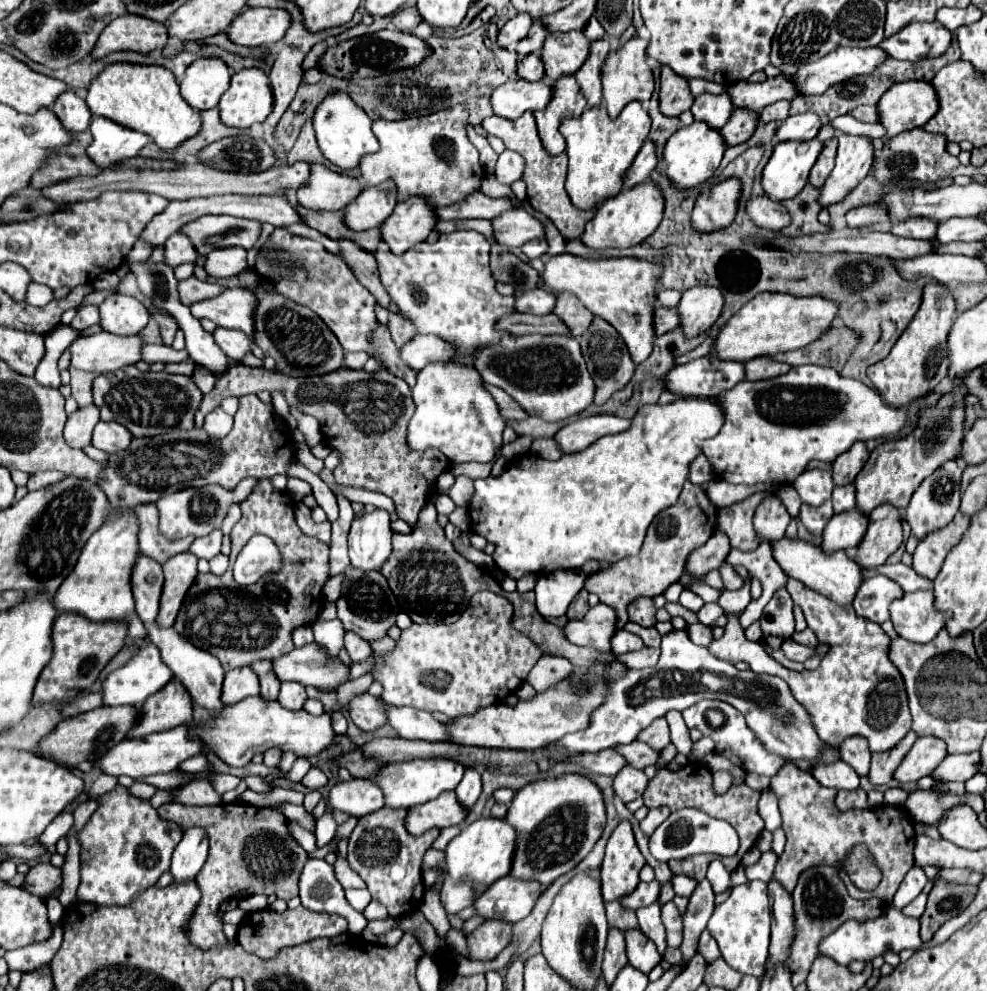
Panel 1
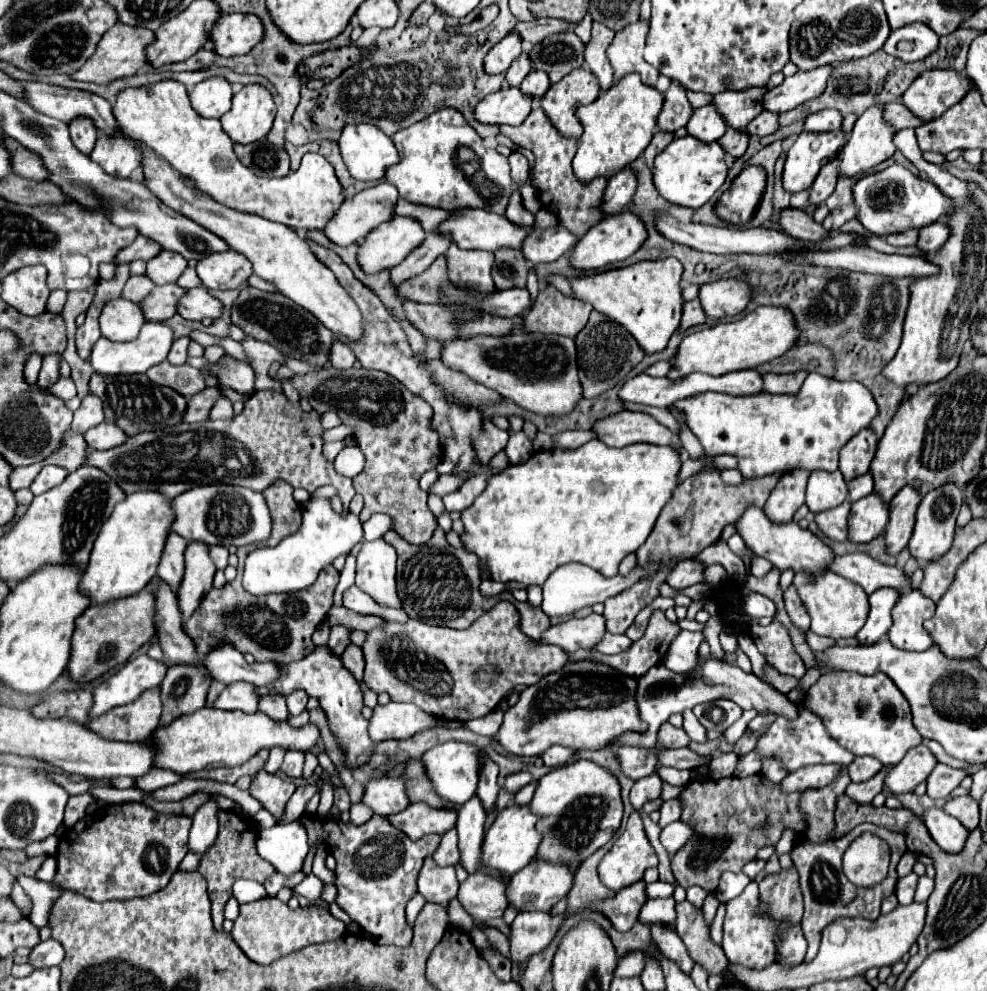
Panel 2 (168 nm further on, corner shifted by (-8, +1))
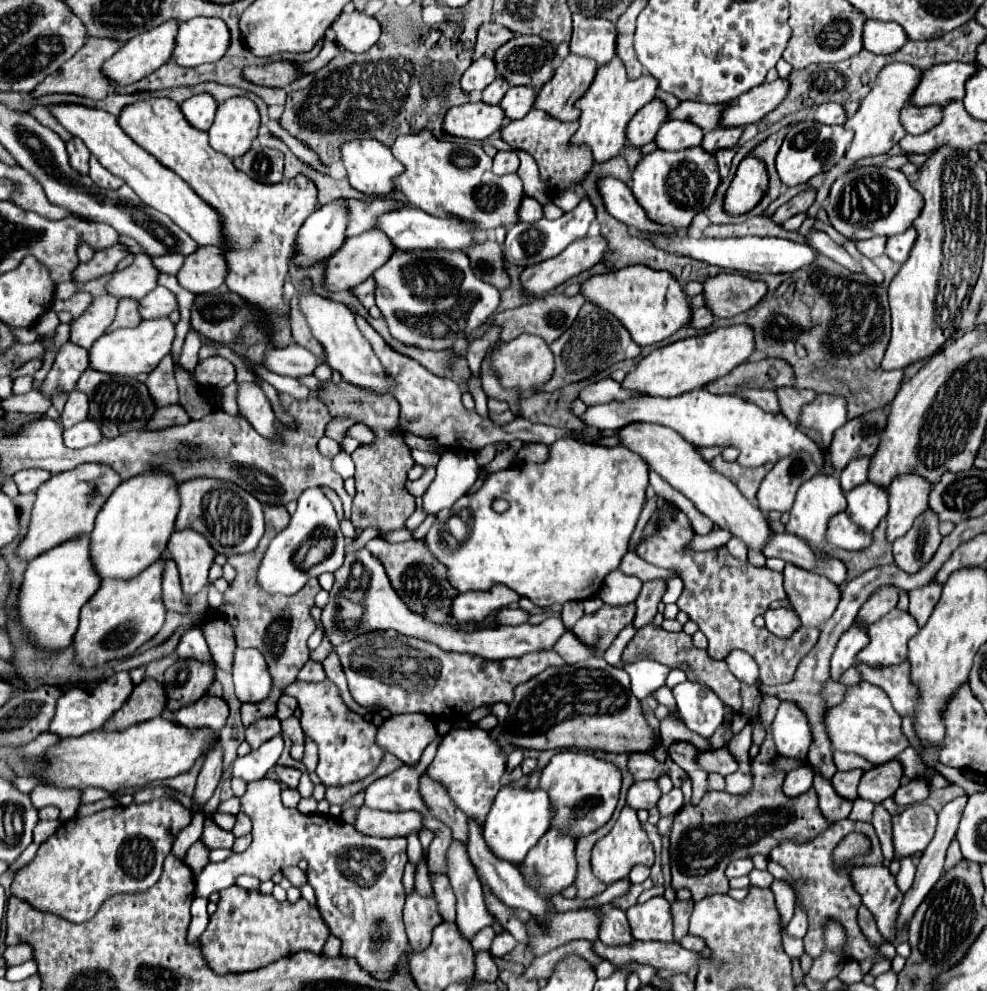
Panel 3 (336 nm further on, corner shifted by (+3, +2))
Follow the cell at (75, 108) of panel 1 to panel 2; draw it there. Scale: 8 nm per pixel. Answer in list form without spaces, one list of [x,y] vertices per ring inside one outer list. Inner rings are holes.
[[[78,116],[70,122],[70,136],[72,136],[72,142],[74,146],[84,152],[84,154],[90,154],[92,148],[94,148],[94,142],[96,142],[96,134],[98,134],[98,128],[94,126],[94,122],[90,118],[84,118],[84,116]]]

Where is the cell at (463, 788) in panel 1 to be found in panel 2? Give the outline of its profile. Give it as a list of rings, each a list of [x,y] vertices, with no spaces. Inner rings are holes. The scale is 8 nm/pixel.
[[[474,794],[466,804],[460,806],[458,810],[458,836],[460,836],[460,862],[468,870],[468,874],[478,870],[480,862],[480,840],[484,838],[484,822],[486,822],[486,812],[482,806],[482,800],[478,794]]]

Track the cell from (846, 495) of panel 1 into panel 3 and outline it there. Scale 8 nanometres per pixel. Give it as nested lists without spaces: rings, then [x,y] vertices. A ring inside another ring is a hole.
[[[859,457],[859,459],[853,459],[849,463],[849,467],[845,467],[841,471],[841,489],[847,493],[851,491],[853,487],[857,487],[859,483],[865,483],[867,481],[867,471],[869,471],[869,461],[871,457]]]

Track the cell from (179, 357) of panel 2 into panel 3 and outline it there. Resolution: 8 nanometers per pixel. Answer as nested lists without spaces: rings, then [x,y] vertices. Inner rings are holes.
[[[167,355],[145,381],[157,409],[179,403],[179,389],[173,375],[173,357]]]

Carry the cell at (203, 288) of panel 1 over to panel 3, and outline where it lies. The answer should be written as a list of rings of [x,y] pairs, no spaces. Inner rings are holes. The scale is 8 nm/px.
[[[121,299],[119,307],[117,307],[117,315],[115,315],[113,323],[109,325],[107,333],[121,329],[121,327],[137,327],[139,321],[141,321],[141,317],[137,317],[137,301],[135,299]]]

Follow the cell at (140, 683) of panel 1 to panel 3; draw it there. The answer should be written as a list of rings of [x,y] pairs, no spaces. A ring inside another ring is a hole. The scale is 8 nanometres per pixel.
[[[115,673],[113,677],[89,687],[89,689],[79,689],[79,687],[73,687],[69,691],[65,691],[59,701],[57,701],[57,709],[55,709],[55,717],[49,725],[49,733],[57,735],[59,739],[65,739],[65,737],[81,737],[83,733],[89,733],[89,731],[95,731],[95,729],[101,729],[105,725],[105,721],[117,713],[123,703],[127,701],[127,697],[131,695],[133,691],[133,683],[129,679],[129,673]]]

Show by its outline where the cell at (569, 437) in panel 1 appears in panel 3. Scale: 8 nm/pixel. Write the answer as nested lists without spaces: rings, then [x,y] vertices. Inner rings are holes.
[[[633,425],[633,427],[623,427],[619,433],[621,445],[629,447],[631,451],[639,453],[669,485],[673,485],[677,491],[681,491],[687,499],[695,503],[695,507],[707,515],[717,527],[729,527],[729,531],[743,539],[749,549],[761,551],[765,541],[769,539],[769,525],[765,515],[759,511],[755,503],[745,499],[741,491],[737,489],[735,483],[729,483],[729,479],[715,469],[709,467],[709,463],[701,457],[701,453],[687,443],[679,433],[673,429],[661,427],[661,425]]]

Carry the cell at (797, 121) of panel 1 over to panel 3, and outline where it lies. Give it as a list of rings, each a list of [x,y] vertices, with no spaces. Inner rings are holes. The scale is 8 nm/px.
[[[823,103],[815,111],[815,121],[825,125],[843,125],[847,119],[841,103]]]

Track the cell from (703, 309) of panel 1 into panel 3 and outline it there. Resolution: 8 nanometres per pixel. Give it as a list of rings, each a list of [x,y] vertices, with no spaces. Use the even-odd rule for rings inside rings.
[[[721,273],[705,279],[705,301],[715,317],[735,317],[755,307],[765,295],[763,281],[749,279],[741,273]]]

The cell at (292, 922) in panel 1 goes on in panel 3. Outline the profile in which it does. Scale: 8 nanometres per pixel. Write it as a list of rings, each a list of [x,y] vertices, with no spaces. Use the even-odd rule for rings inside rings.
[[[231,885],[219,891],[217,911],[209,917],[199,947],[207,967],[219,975],[227,975],[261,969],[295,951],[321,953],[327,937],[329,929],[317,907],[309,905],[305,899],[299,899],[297,903],[277,901],[273,895]]]

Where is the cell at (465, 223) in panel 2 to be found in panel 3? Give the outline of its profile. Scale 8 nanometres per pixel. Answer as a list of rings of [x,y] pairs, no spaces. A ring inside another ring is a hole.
[[[403,207],[397,211],[389,211],[377,219],[375,229],[383,231],[395,249],[409,251],[409,249],[465,249],[469,247],[473,227],[469,223],[461,223],[459,219],[441,219],[433,217],[425,211],[419,211],[415,207]]]

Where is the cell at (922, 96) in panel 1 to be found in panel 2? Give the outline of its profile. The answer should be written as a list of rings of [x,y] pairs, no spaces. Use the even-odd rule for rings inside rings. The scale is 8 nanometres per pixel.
[[[928,70],[928,72],[922,72],[908,86],[908,90],[902,94],[902,102],[914,116],[918,116],[924,122],[930,122],[930,120],[940,118],[954,104],[958,104],[964,98],[964,94],[968,92],[968,88],[970,88],[970,80],[966,76],[962,76],[962,74],[958,74],[958,72],[952,72],[952,70]]]

